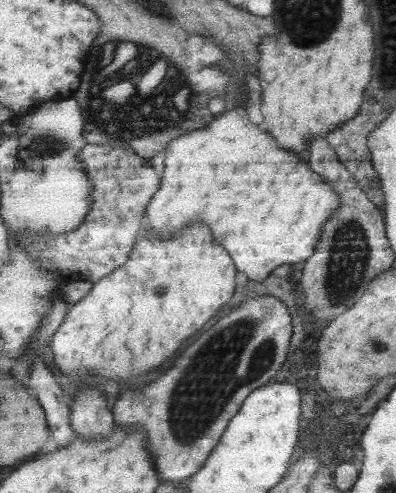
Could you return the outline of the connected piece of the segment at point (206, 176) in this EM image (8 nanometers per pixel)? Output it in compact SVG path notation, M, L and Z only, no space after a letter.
M241 105L233 110L224 110L205 128L171 141L165 149L164 181L148 205L145 226L147 229L153 227L160 237L169 239L188 225L198 221L207 223L213 230L213 237L229 249L238 271L245 273L251 281L265 281L273 269L305 262L316 252L324 225L341 209L341 193L337 193L323 175L313 171L308 160L301 157L306 153L283 149L271 133L251 123L245 108Z

